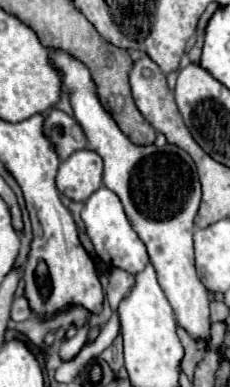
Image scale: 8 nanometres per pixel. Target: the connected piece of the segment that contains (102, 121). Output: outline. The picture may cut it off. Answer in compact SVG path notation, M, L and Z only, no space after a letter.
M51 49L49 63L57 69L61 77L61 91L69 97L73 117L85 131L89 149L103 159L103 183L121 199L133 231L137 231L139 239L147 247L147 253L157 271L159 285L173 307L177 323L195 341L207 343L211 339L209 295L207 289L201 285L193 265L193 219L201 201L201 185L193 159L189 157L189 153L175 145L171 145L169 151L169 147L159 149L155 145L141 147L131 143L117 127L111 113L105 111L105 107L101 105L95 81L89 69L79 59L61 49Z

